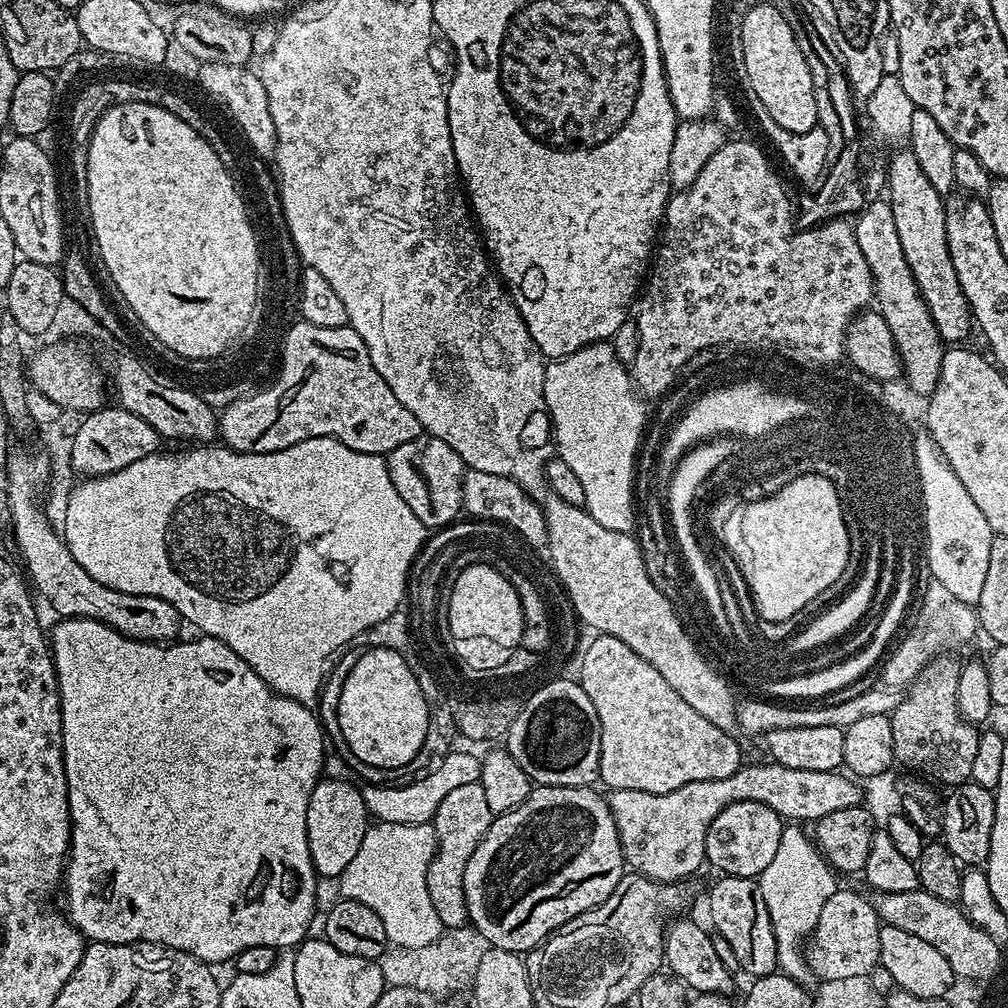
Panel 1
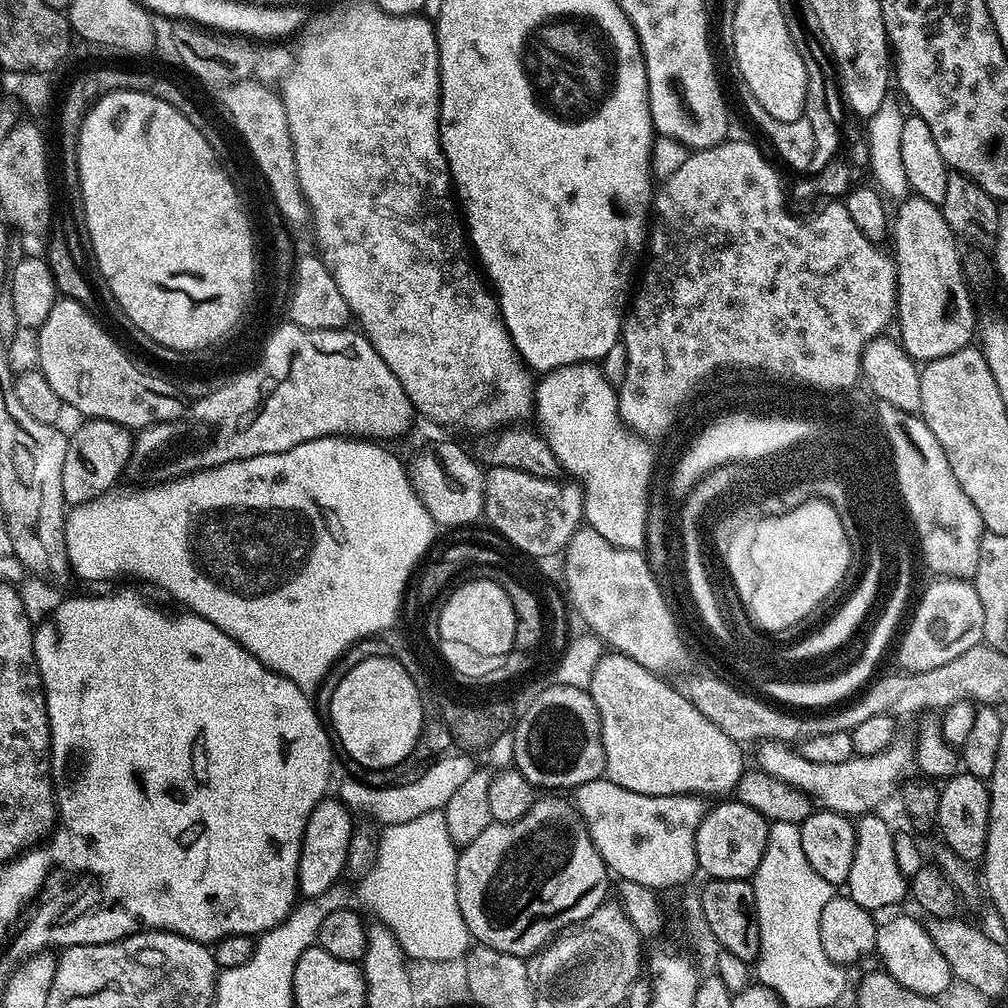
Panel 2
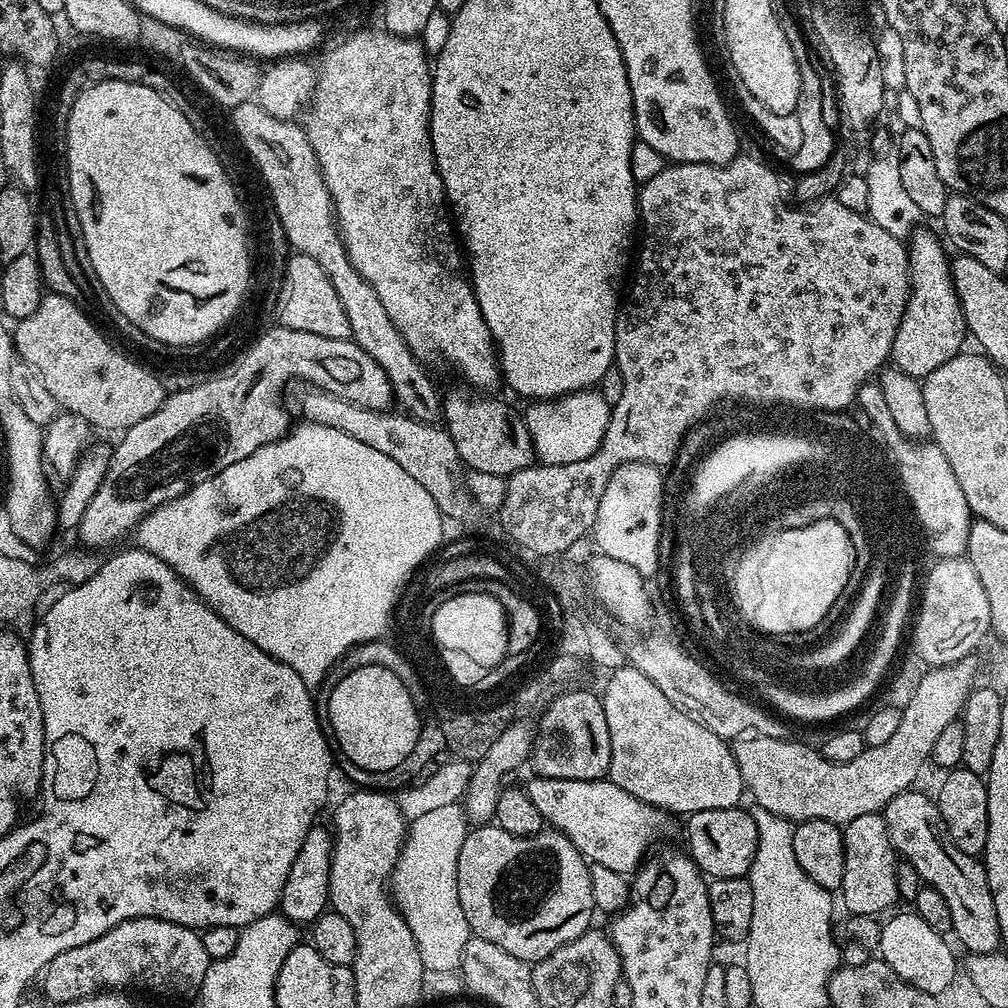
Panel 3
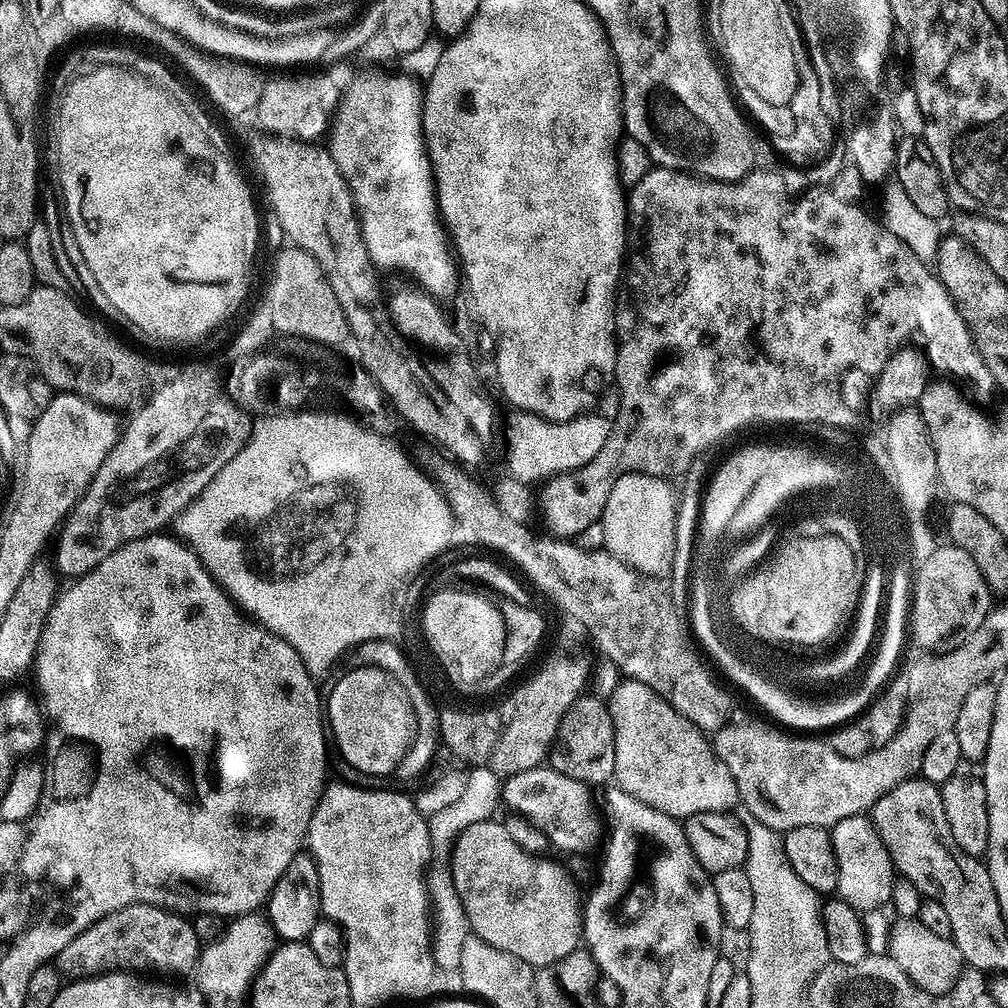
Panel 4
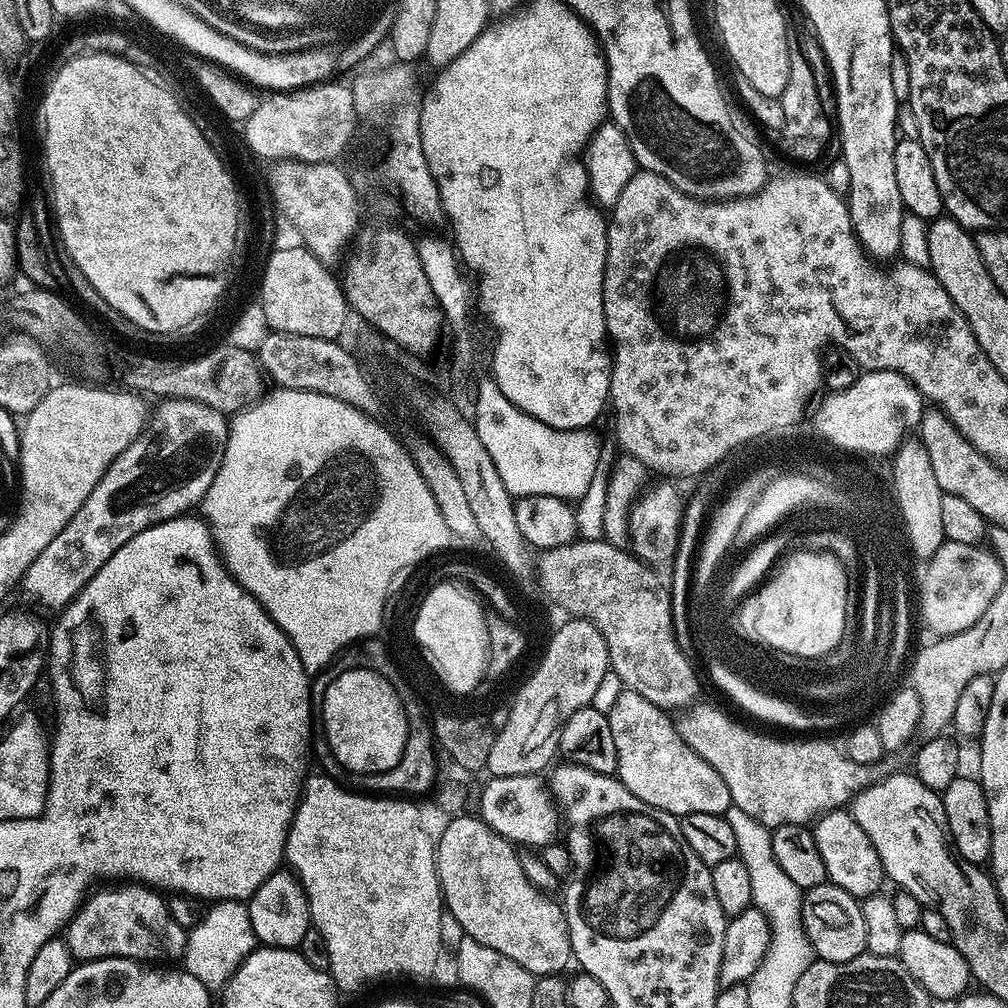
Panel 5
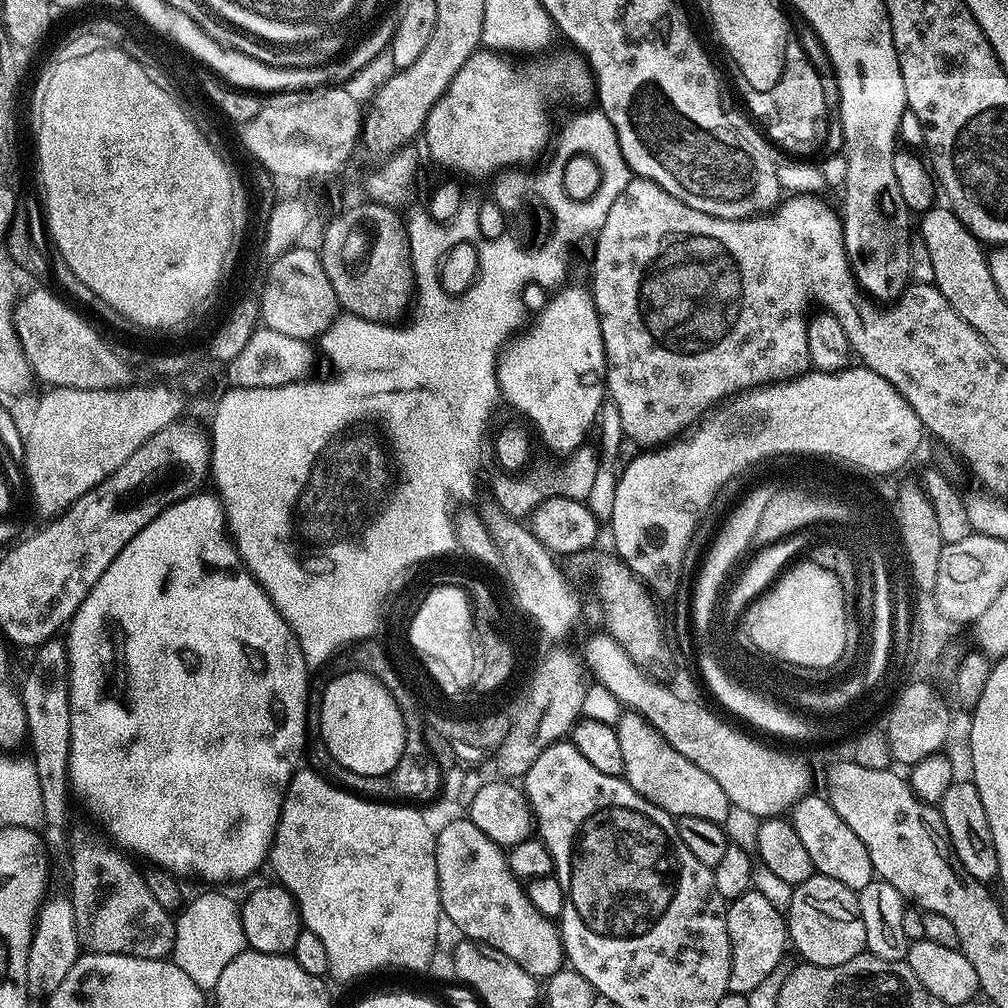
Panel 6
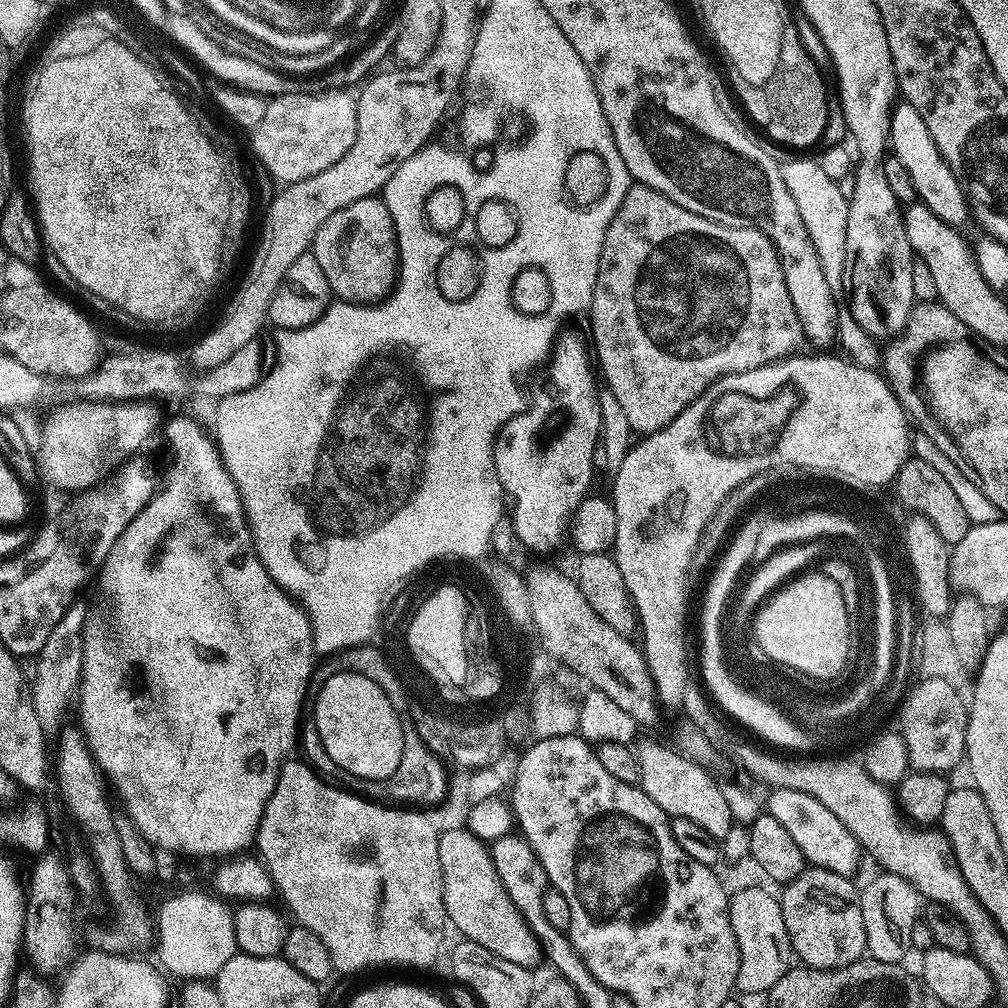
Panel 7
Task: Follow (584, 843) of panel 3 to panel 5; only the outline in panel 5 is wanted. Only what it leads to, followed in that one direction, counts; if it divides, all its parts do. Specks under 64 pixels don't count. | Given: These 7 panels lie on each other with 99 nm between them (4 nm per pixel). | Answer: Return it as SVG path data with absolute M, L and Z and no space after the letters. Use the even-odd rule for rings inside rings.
M539 775L491 777L487 781L489 784L480 792L480 819L485 820L498 835L511 840L516 846L553 843L558 836L558 810L545 781L540 779Z

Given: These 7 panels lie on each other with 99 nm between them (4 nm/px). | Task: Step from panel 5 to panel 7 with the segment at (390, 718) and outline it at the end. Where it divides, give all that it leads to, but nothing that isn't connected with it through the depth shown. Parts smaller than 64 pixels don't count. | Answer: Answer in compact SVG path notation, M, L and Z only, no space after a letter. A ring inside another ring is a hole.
M354 672L334 674L326 678L314 704L316 737L341 773L349 772L356 780L385 780L398 770L403 746L401 713L390 706L378 682Z

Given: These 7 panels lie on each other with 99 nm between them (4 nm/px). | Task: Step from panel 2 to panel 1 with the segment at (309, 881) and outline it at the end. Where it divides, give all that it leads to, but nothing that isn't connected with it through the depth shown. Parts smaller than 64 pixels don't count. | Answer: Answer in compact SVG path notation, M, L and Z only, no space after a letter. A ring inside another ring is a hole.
M322 778L314 786L310 794L310 802L306 806L306 838L310 846L310 858L316 871L317 877L332 876L339 878L350 866L354 854L358 854L358 846L362 846L362 838L370 826L370 815L363 794L359 787L351 784L351 779L327 779Z

